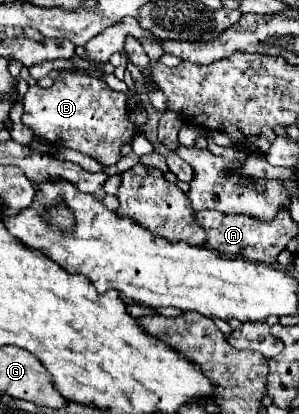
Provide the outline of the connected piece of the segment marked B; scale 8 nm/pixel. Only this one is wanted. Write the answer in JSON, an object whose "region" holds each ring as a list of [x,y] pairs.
{"region":[[[63,71],[49,89],[31,85],[25,93],[23,105],[25,113],[21,123],[37,137],[45,137],[53,145],[89,155],[105,167],[119,161],[119,149],[131,143],[133,135],[137,133],[137,125],[129,121],[125,93],[117,93],[101,79],[93,79],[89,75]]]}

